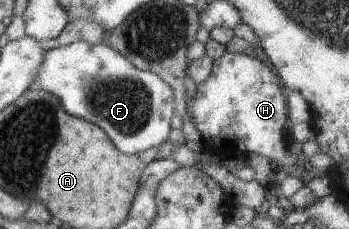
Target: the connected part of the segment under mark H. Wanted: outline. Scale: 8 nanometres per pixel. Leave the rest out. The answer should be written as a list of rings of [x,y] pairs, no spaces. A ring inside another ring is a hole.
[[[225,51],[219,59],[213,60],[213,67],[209,77],[201,83],[197,83],[195,97],[189,98],[185,93],[185,105],[187,105],[187,114],[195,125],[195,128],[203,139],[203,145],[211,153],[215,153],[220,157],[235,157],[244,161],[247,159],[248,154],[255,153],[267,157],[272,161],[275,169],[283,169],[287,176],[296,177],[303,185],[307,185],[309,181],[317,179],[317,177],[328,177],[332,182],[332,171],[330,173],[317,173],[309,158],[303,153],[293,155],[291,150],[291,142],[288,136],[283,131],[285,125],[289,124],[287,107],[287,91],[284,89],[279,77],[267,65],[263,64],[259,58],[251,57],[250,55],[243,55],[238,53],[231,53]],[[297,167],[301,167],[304,171],[303,176],[296,174]]]

